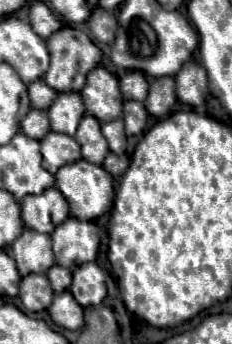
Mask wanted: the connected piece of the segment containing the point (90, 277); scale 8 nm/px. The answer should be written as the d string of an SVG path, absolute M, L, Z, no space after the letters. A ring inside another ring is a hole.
M91 262L91 264L81 264L77 270L73 270L73 284L71 284L71 294L75 300L85 308L85 306L97 306L107 294L105 288L105 276L107 272Z

